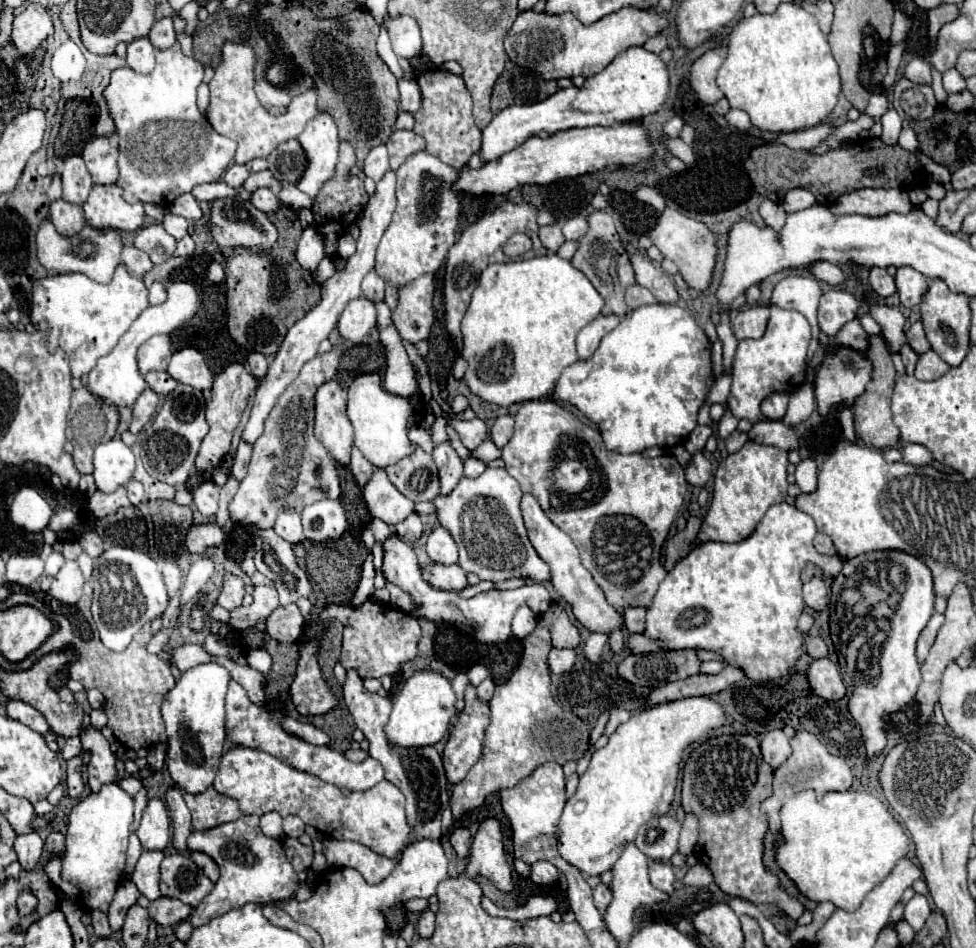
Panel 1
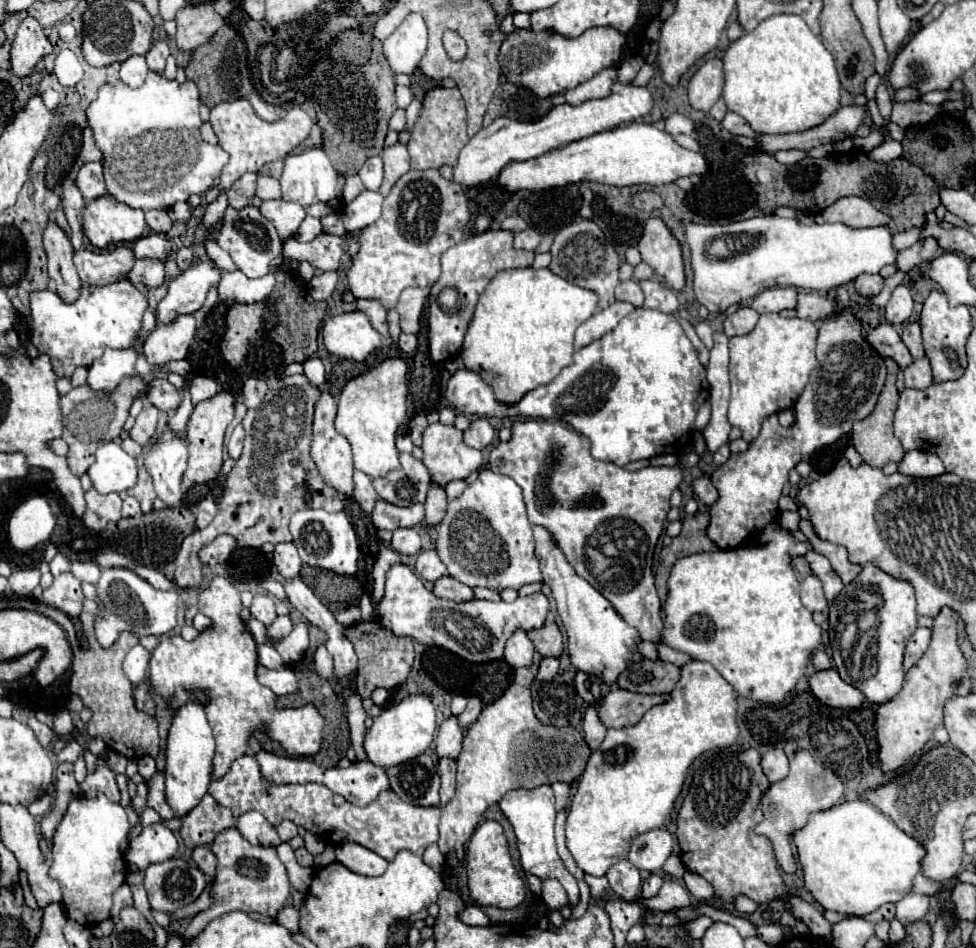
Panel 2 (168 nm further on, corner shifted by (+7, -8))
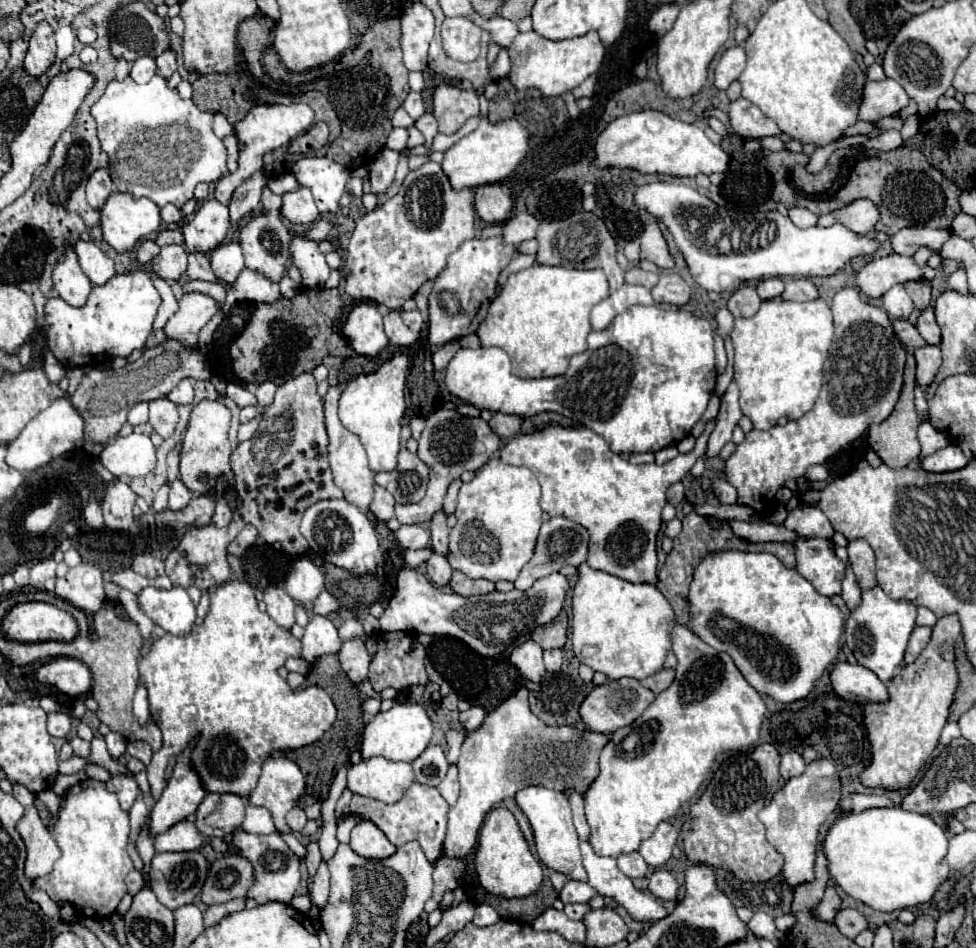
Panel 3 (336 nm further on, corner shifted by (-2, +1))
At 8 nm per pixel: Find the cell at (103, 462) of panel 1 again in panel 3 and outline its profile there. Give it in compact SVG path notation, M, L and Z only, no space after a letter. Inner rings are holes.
M130 433L128 437L112 439L104 447L100 461L116 477L132 479L146 475L156 467L156 447L148 435Z

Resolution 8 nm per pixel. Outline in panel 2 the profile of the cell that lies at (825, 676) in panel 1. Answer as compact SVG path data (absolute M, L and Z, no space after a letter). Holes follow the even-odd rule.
M817 670L811 678L809 678L809 686L811 686L811 692L815 694L815 698L825 704L825 706L831 706L831 708L857 708L861 706L861 702L865 700L865 696L845 684L837 670Z

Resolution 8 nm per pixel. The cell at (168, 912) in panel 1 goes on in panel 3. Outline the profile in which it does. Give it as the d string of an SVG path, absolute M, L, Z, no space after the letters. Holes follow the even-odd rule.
M224 855L210 865L208 879L202 887L202 903L218 905L230 899L244 899L254 883L254 867L242 855Z

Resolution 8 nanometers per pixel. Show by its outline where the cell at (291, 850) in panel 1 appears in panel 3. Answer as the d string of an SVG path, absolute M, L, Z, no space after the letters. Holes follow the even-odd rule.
M310 843L306 849L308 849L308 855L306 855L308 881L312 881L312 879L314 879L316 869L318 869L318 865L320 865L320 861L322 861L322 857L320 857L320 851L318 851L318 843Z

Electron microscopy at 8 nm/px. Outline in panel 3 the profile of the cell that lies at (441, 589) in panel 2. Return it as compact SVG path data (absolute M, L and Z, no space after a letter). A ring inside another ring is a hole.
M454 571L450 587L454 593L462 595L462 597L470 597L470 595L482 595L482 593L490 593L494 591L494 583L488 579L470 579L460 571Z

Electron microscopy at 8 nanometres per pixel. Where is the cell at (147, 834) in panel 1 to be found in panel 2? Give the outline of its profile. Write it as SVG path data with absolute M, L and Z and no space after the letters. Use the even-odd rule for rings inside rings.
M159 822L145 826L141 834L129 842L129 848L125 852L127 870L129 872L147 870L147 866L151 864L173 858L175 852L177 852L177 838L167 826Z

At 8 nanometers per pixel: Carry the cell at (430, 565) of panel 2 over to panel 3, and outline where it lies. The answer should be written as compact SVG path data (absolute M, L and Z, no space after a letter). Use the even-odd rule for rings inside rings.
M434 553L434 555L430 557L430 561L426 563L426 569L428 569L426 575L428 575L428 579L430 579L434 585L438 585L438 587L446 587L446 585L450 583L452 567L450 567L450 563L448 563L446 557Z

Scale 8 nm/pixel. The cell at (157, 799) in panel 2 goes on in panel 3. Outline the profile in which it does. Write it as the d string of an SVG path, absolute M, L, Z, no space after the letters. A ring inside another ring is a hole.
M226 581L224 585L218 585L218 589L212 589L210 591L210 613L206 615L204 623L202 625L194 625L192 633L186 635L186 637L176 637L176 635L170 635L166 633L162 639L154 641L148 649L148 653L144 653L140 659L138 659L138 671L140 671L140 681L142 685L148 689L148 701L150 701L150 715L152 719L156 721L156 725L160 727L162 731L162 749L156 751L152 755L152 763L148 765L146 773L148 773L148 781L150 781L150 789L152 789L152 797L158 801L160 793L164 791L170 775L172 775L172 769L176 765L176 759L182 755L182 751L190 745L192 739L196 739L196 745L194 747L200 747L200 761L204 761L204 771L208 771L208 791L210 793L234 793L234 795L242 795L242 797L248 797L250 791L256 787L258 783L258 777L260 777L260 767L264 763L264 759L274 753L274 751L288 751L288 749L300 749L300 747L306 747L314 741L318 741L334 723L336 719L336 707L332 703L332 699L328 697L328 694L320 687L310 686L304 691L292 691L290 685L286 683L286 679L282 679L278 675L278 669L284 667L284 661L288 657L300 657L302 655L302 643L300 639L296 639L288 629L276 625L268 613L260 613L258 611L258 601L254 597L254 589L248 585L248 583L240 583L240 581Z

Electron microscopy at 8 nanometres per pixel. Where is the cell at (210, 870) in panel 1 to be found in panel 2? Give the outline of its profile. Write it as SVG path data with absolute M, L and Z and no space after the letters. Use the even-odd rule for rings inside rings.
M199 846L199 848L193 848L193 854L191 854L195 866L209 878L215 876L215 866L217 866L217 860L213 856L213 852L207 848L207 846Z

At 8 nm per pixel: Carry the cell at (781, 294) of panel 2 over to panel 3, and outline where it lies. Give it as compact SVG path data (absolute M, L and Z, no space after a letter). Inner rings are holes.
M770 277L770 279L762 279L762 281L756 285L756 291L758 291L760 299L772 299L772 297L780 297L782 285L784 285L782 279Z

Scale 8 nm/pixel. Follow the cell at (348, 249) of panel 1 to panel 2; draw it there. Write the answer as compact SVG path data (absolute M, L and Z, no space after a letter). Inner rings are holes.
M328 271L309 282L309 294L315 301L325 301L330 298L336 289L338 281L337 271Z

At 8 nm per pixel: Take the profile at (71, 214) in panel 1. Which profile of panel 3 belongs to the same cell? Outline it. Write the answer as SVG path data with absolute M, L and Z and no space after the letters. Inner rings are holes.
M66 249L64 261L54 267L52 281L54 291L60 299L64 299L72 307L82 307L90 295L90 281L86 281L86 275L82 273L78 265L78 257L72 249Z

